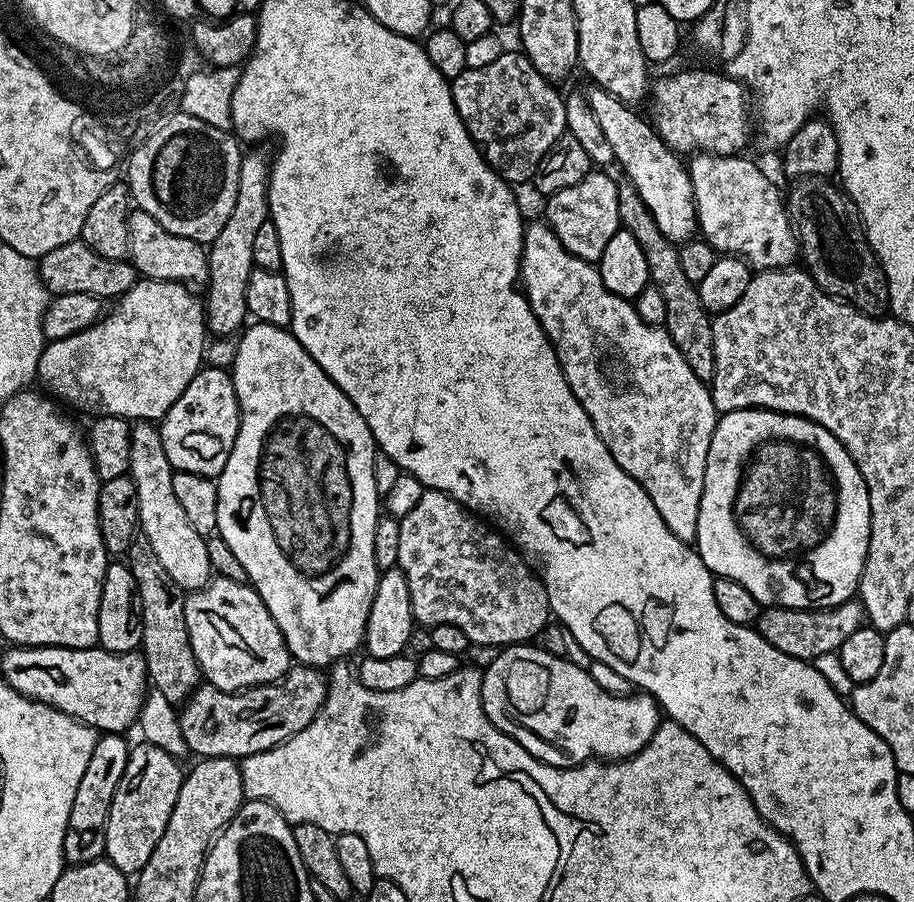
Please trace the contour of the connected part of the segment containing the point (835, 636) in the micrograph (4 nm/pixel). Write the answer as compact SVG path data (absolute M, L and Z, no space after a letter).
M853 598L833 608L778 608L768 606L761 611L755 622L756 633L770 646L782 650L782 654L790 654L790 658L814 662L818 654L839 653L842 642L854 634L864 623L864 605Z

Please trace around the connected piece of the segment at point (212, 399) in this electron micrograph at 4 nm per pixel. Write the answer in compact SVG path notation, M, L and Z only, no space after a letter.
M211 366L201 367L200 373L182 390L178 402L170 406L158 427L162 438L162 447L169 459L170 466L177 472L202 474L203 476L219 477L226 466L226 458L230 458L230 450L234 450L234 438L238 438L240 425L240 403L234 390L231 375L223 368Z

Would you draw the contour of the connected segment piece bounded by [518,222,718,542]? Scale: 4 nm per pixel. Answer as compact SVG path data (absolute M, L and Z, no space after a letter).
M546 222L529 223L524 229L524 249L520 259L518 280L522 285L524 295L528 297L529 306L534 310L534 314L542 326L542 330L547 334L548 341L554 346L556 357L562 366L564 377L574 394L574 398L578 398L578 402L586 410L594 430L598 430L598 434L602 438L606 450L610 450L614 462L618 462L618 466L622 466L622 470L626 470L626 474L630 474L630 478L638 481L642 490L646 490L646 494L650 494L658 514L662 514L662 522L666 522L666 526L670 526L670 530L679 540L695 541L698 534L698 510L702 502L704 475L706 474L706 454L710 454L710 438L714 434L718 419L709 385L700 380L698 374L694 374L694 370L690 370L690 366L686 366L686 358L682 358L682 354L678 354L678 346L674 346L668 329L663 326L658 328L650 326L642 320L633 301L624 300L618 294L606 290L606 282L602 282L599 267L591 260L583 260L570 254L570 250L566 250L566 246L562 246L558 242L554 230Z

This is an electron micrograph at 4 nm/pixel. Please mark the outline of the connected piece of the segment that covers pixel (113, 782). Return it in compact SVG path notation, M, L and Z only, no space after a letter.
M100 734L97 735L96 745L94 746L94 754L90 754L90 762L86 765L86 771L82 773L82 782L78 782L78 794L74 794L74 806L70 806L70 818L66 826L66 838L62 842L62 850L64 851L64 859L69 865L85 864L94 860L101 859L104 856L104 847L106 846L106 822L110 818L110 802L114 802L114 790L118 790L118 782L122 782L122 770L126 770L126 762L128 761L129 741L124 741L125 737L120 734Z

